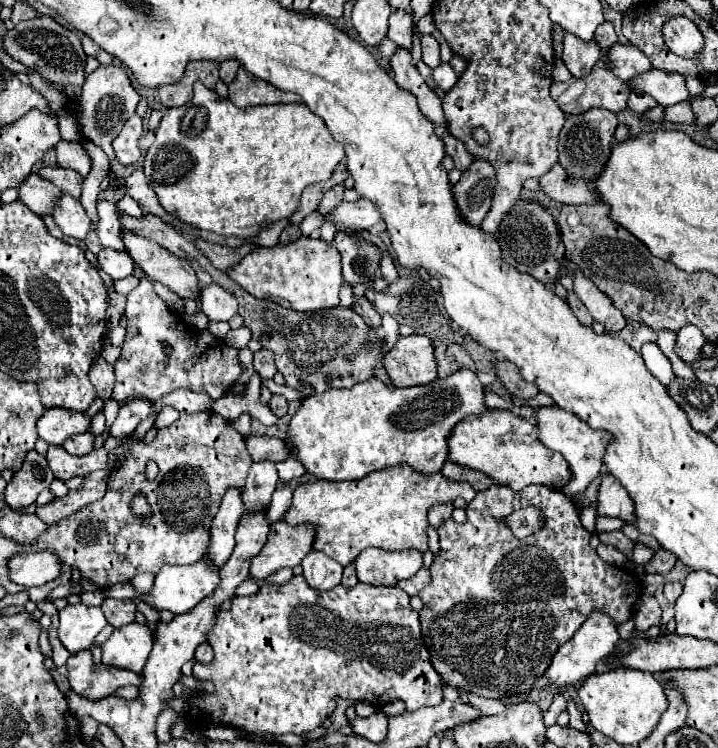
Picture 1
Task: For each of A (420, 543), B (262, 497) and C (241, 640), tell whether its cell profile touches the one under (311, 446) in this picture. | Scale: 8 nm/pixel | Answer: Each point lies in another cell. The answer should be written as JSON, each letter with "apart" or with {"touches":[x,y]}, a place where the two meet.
{"A":{"touches":[378,470]},"B":"apart","C":"apart"}

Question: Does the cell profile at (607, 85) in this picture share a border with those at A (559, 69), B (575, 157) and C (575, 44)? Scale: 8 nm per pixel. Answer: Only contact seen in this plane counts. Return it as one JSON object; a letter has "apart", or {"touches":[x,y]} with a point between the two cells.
{"A":{"touches":[563,81]},"B":{"touches":[589,110]},"C":{"touches":[589,73]}}

